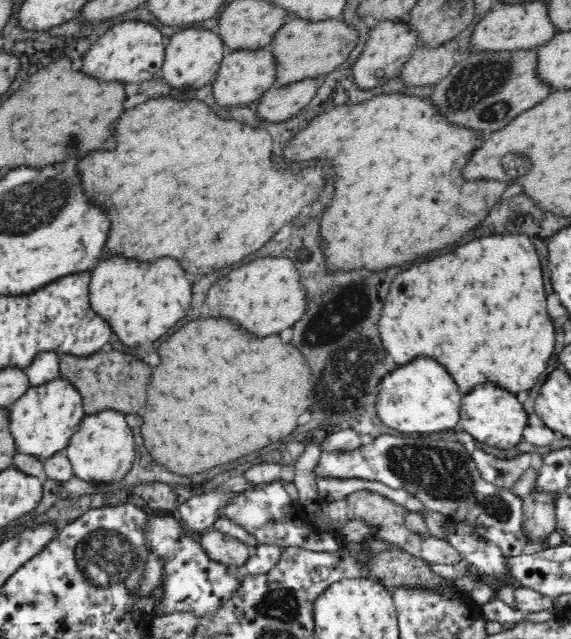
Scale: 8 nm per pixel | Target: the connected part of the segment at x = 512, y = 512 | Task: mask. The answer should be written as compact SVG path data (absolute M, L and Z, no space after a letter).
M392 431L354 450L322 451L315 476L377 480L394 489L406 489L449 520L468 523L493 542L505 558L536 554L550 548L546 540L533 540L523 531L523 498L486 482L460 442L432 440L428 436L392 436Z

